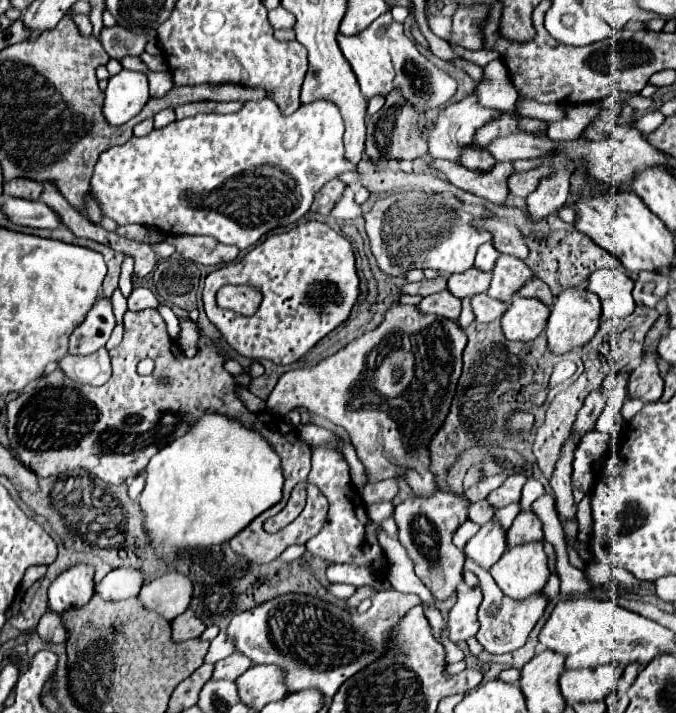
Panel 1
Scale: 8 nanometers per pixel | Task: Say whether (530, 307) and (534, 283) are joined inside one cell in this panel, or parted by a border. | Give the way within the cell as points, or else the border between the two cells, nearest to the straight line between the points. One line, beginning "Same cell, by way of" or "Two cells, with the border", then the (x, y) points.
Two cells, with the border (516, 296), (527, 298), (535, 297), (541, 299), (543, 302), (545, 302), (545, 304), (547, 304), (547, 306), (551, 307)

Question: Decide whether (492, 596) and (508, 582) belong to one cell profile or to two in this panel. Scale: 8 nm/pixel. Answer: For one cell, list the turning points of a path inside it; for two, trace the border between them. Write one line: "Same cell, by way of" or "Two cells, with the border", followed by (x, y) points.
Two cells, with the border (490, 571), (490, 575), (495, 579), (497, 586), (503, 591), (503, 594), (517, 602), (530, 599), (531, 596), (542, 593)

